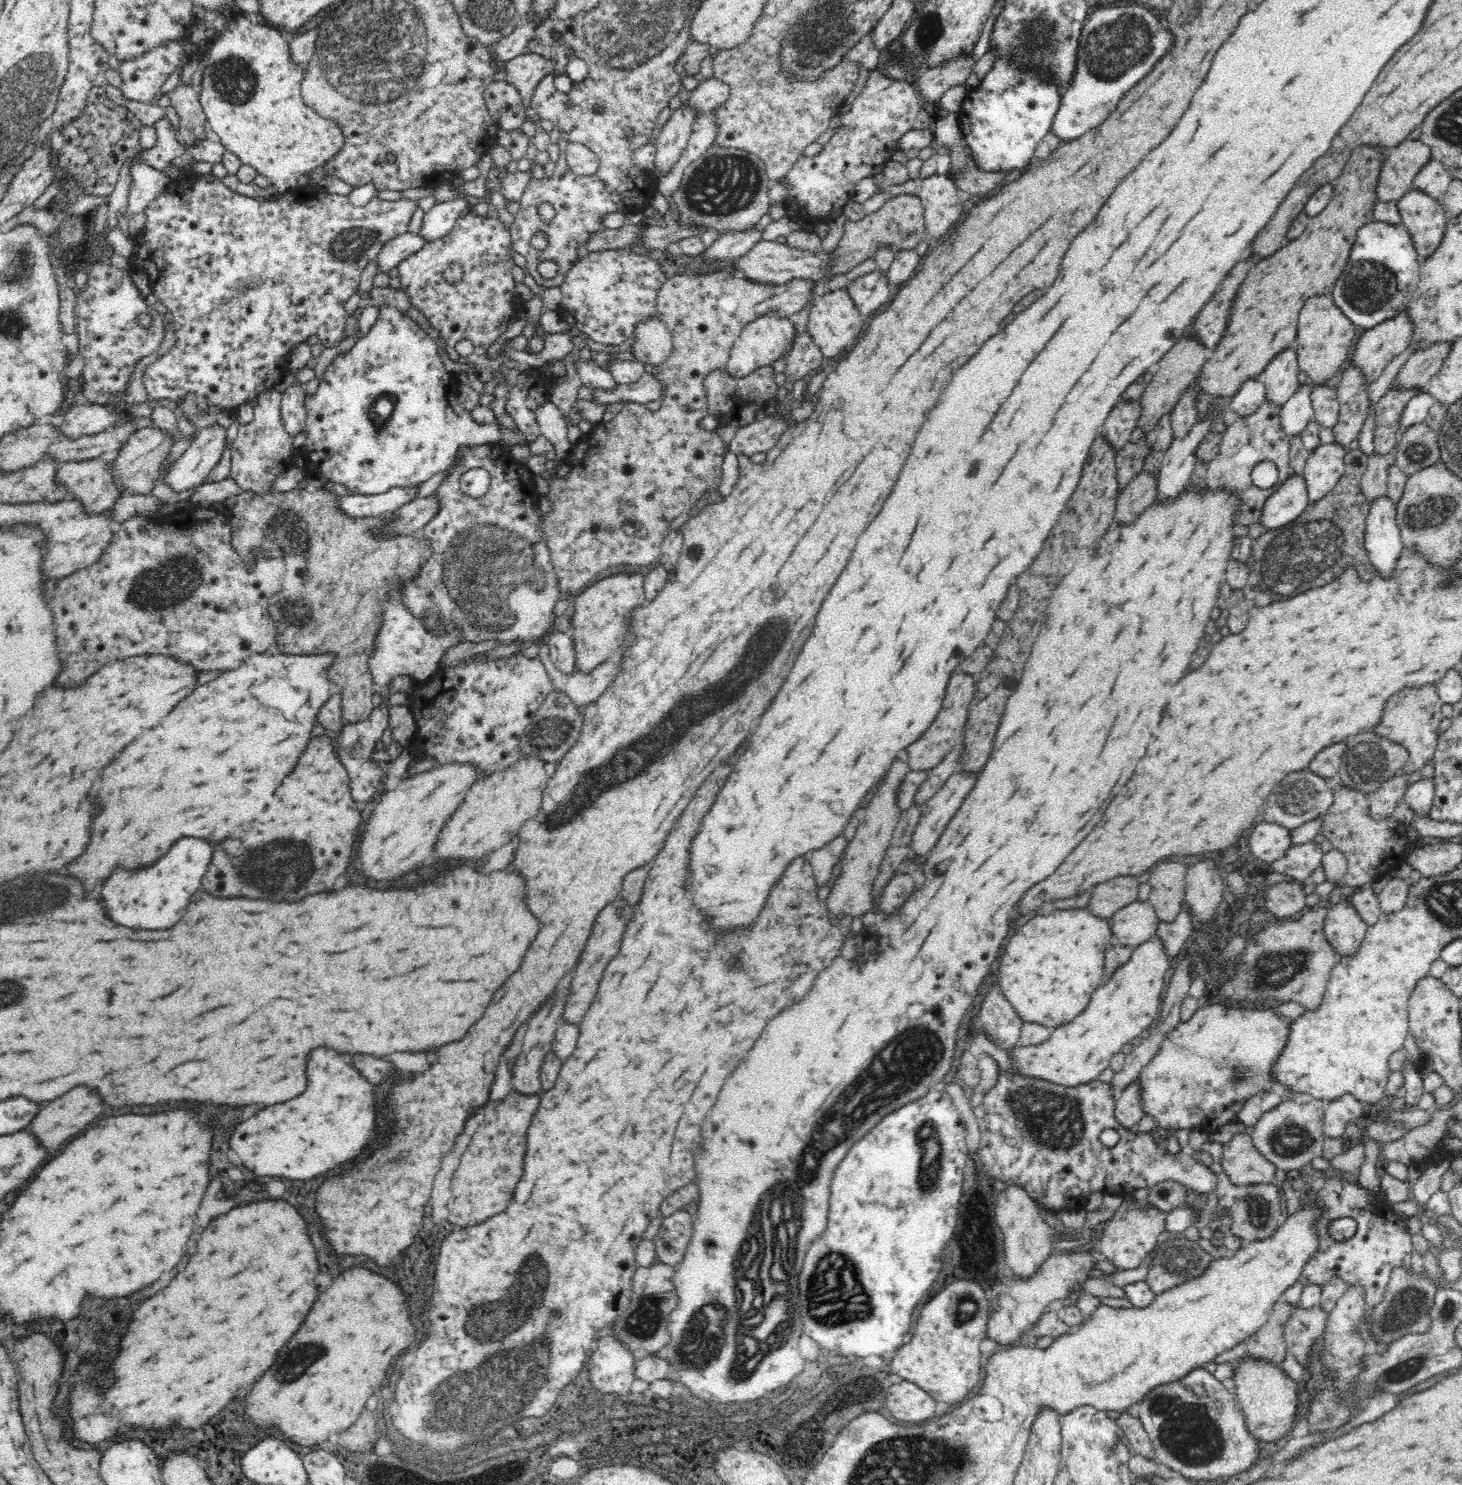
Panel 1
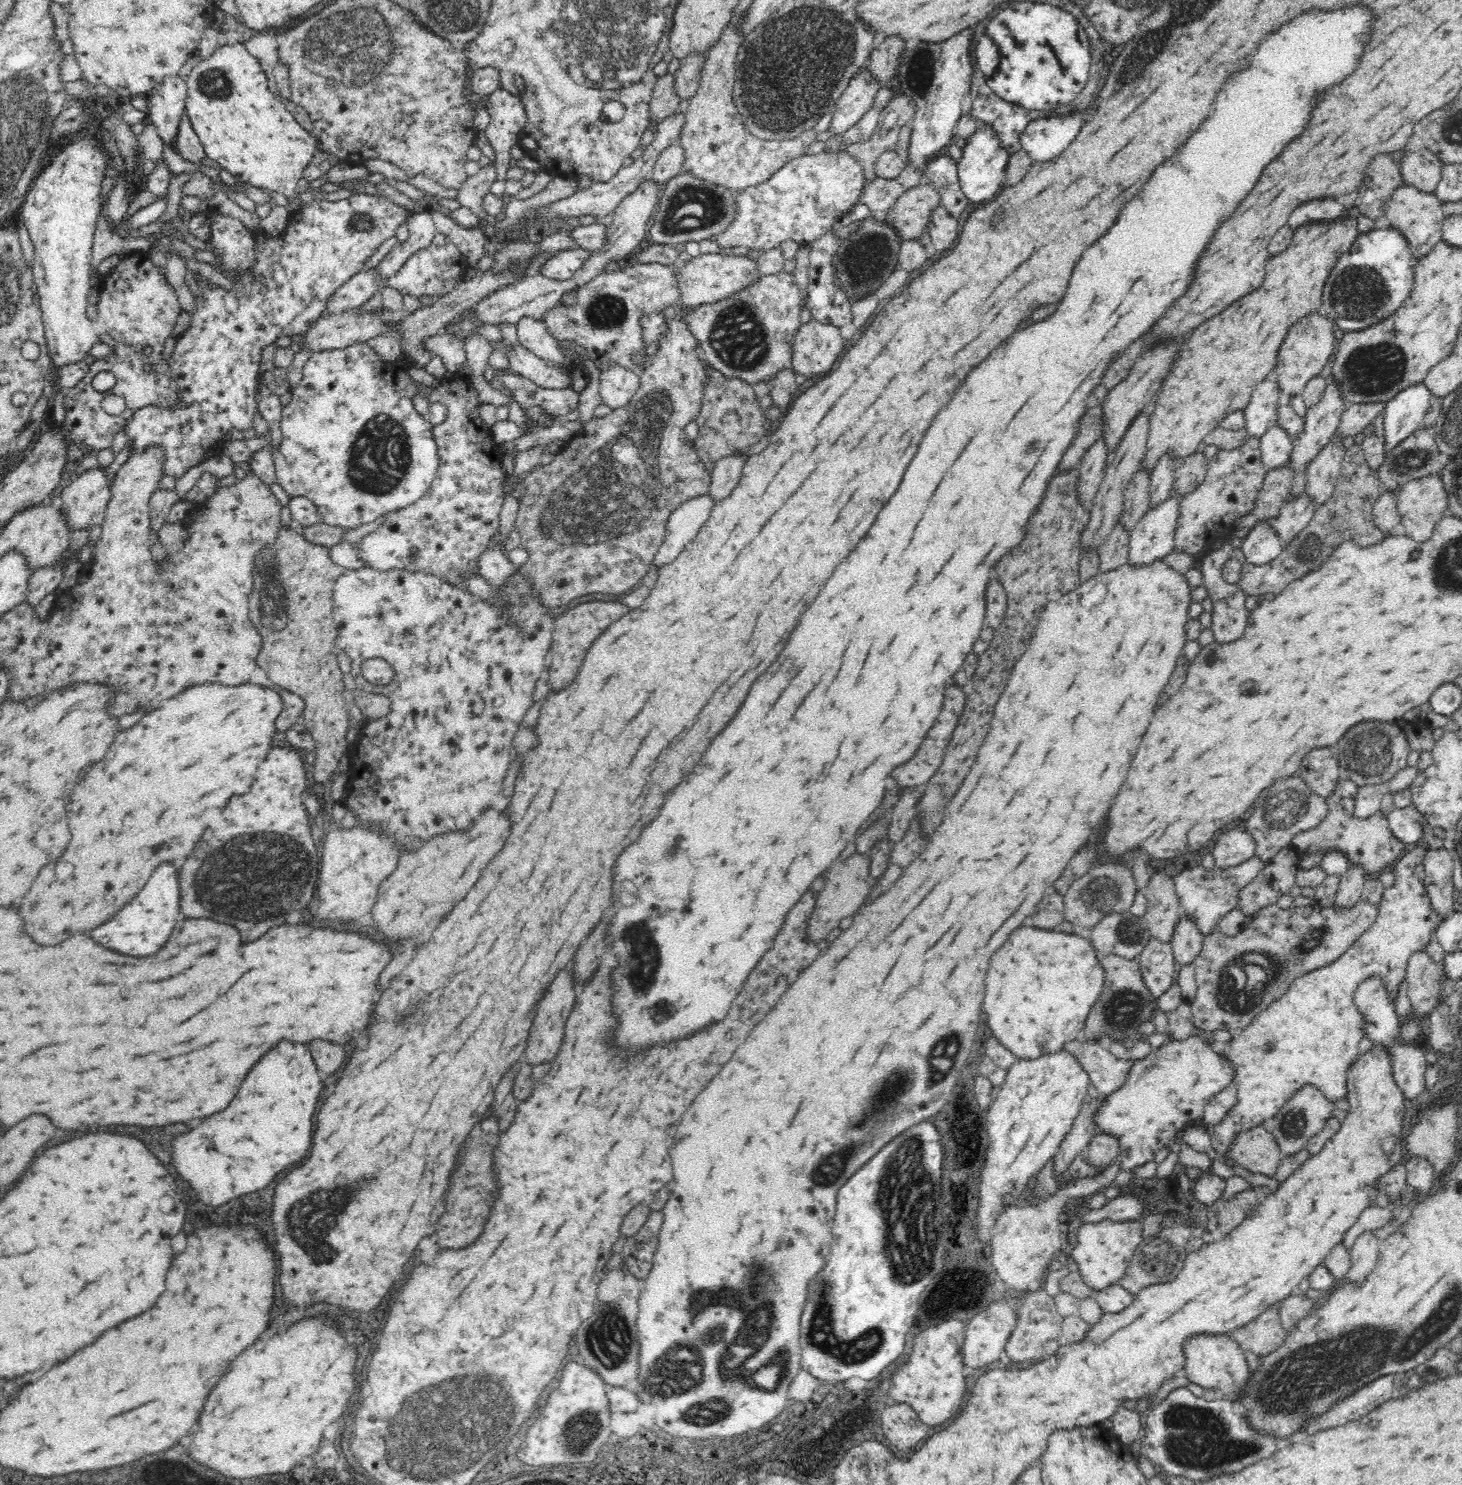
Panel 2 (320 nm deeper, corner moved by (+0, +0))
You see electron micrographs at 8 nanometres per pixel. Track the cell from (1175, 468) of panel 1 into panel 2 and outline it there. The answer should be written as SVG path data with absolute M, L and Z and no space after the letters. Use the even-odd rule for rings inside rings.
M1171 496L1157 509L1148 510L1129 533L1128 562L1134 566L1152 564L1173 551L1174 528L1178 518L1179 501Z

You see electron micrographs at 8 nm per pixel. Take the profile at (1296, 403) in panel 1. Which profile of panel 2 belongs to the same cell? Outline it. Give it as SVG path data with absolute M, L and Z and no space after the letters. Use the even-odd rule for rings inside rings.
M1273 427L1260 438L1260 461L1267 471L1282 467L1288 463L1292 452L1291 436L1282 428Z

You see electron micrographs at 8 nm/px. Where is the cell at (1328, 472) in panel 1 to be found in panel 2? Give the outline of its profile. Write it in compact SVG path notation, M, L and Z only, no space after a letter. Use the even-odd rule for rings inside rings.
M1306 494L1284 504L1272 522L1274 533L1278 535L1280 542L1287 545L1294 540L1294 537L1309 525L1315 511Z

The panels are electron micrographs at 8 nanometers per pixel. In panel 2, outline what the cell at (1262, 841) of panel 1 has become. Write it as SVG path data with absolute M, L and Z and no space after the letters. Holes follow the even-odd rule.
M1230 830L1222 834L1214 848L1212 856L1214 858L1214 868L1227 869L1242 864L1245 860L1254 857L1255 843L1250 834L1247 832L1238 832Z

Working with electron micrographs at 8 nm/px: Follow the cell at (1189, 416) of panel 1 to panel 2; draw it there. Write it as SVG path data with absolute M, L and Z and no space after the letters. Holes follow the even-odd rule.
M1164 455L1150 472L1150 486L1148 486L1148 510L1157 509L1159 504L1171 497L1172 482L1178 460L1172 455Z

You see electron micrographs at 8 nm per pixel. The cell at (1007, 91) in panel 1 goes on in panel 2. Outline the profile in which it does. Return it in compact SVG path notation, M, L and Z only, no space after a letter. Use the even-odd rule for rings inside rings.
M978 125L977 131L967 138L960 162L956 162L958 184L968 202L984 202L984 200L990 200L996 196L996 192L1000 190L1000 184L1004 182L1004 170L1006 170L1006 160L1009 155L1000 145L992 127Z

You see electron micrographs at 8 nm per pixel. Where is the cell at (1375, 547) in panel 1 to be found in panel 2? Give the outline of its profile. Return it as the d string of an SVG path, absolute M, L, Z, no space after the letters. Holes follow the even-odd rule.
M1423 383L1401 390L1384 408L1386 453L1418 430L1428 412L1432 393Z

